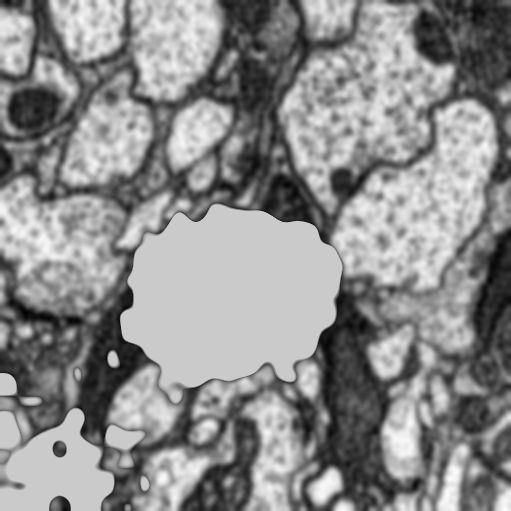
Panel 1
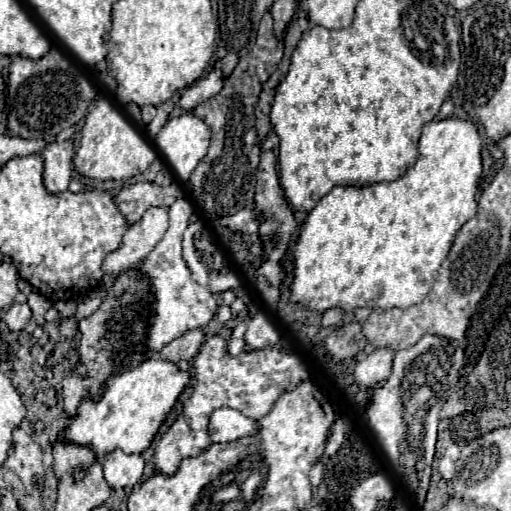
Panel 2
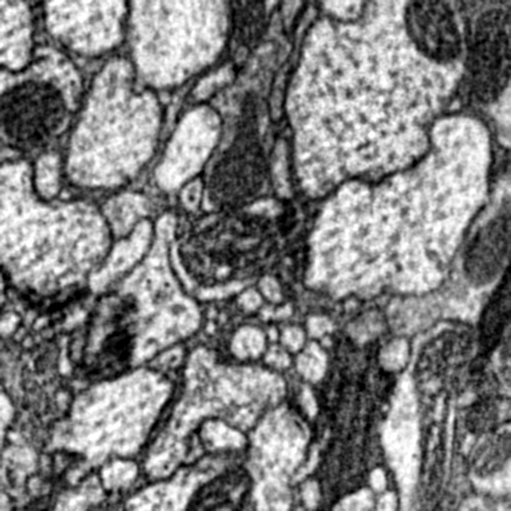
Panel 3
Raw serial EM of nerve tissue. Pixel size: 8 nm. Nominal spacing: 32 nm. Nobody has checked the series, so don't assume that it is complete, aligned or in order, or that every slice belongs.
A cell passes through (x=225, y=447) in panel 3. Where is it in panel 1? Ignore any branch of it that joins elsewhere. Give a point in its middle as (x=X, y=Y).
(x=203, y=433)

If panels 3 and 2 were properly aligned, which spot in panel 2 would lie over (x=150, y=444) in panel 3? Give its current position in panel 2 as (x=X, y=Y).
(x=156, y=439)

